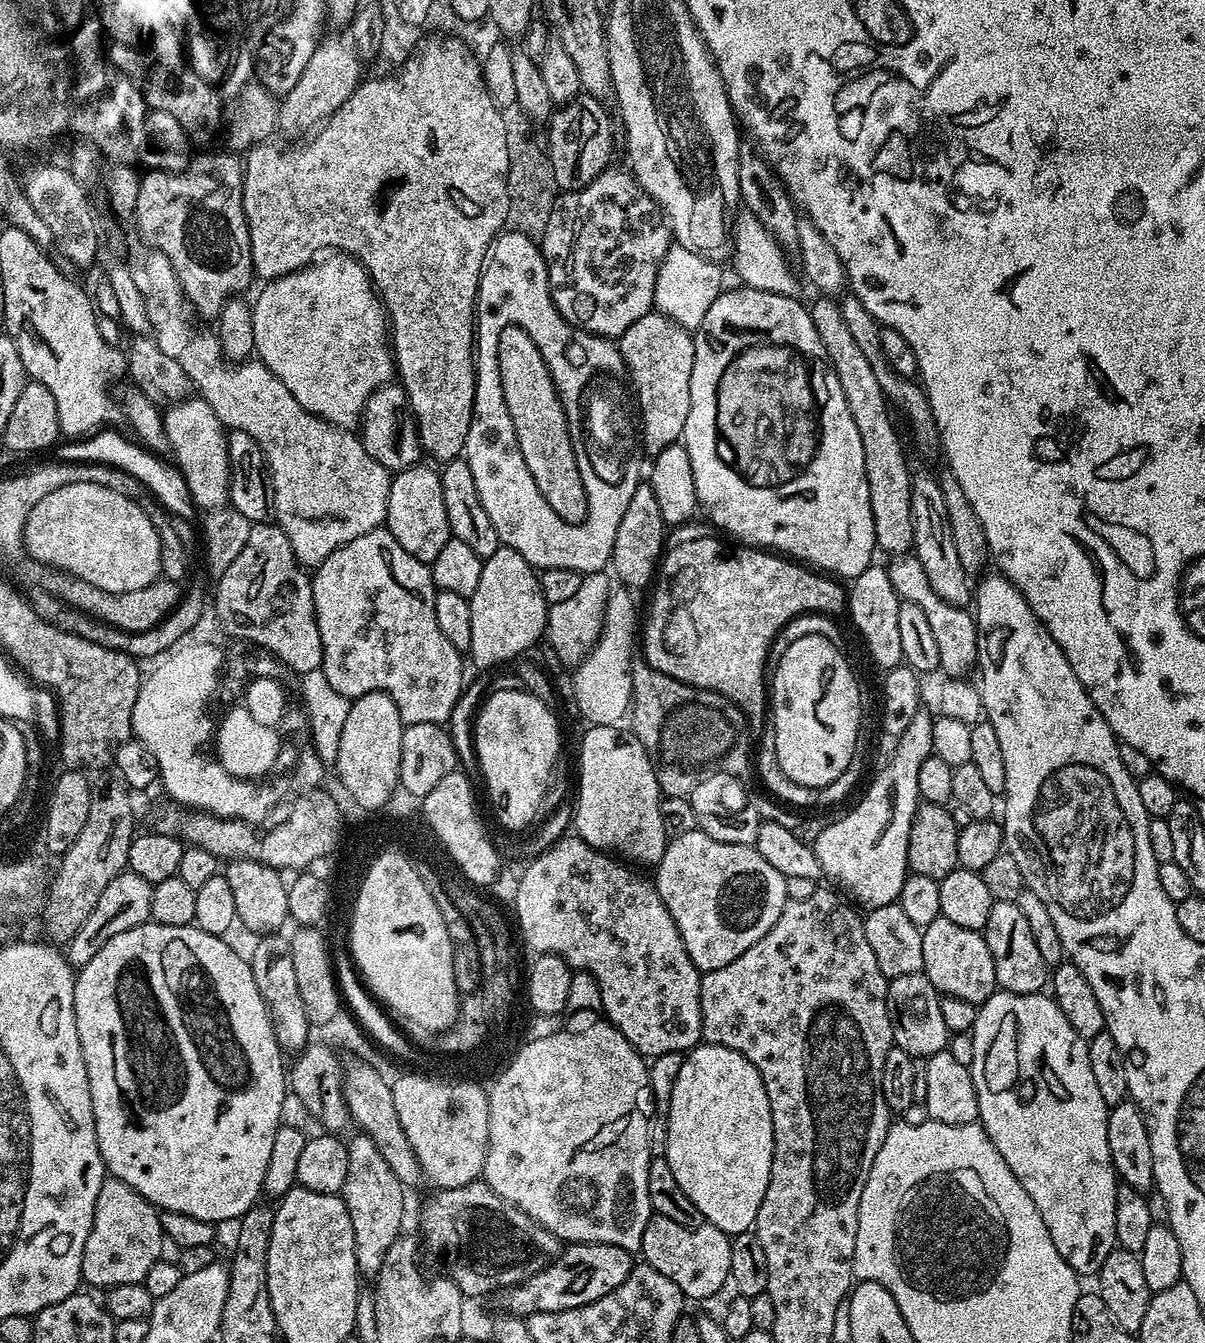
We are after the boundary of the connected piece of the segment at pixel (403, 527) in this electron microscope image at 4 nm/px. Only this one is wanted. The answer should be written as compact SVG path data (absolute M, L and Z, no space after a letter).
M422 467L404 468L392 476L386 527L394 534L394 538L398 538L398 546L402 546L402 550L418 558L421 564L431 565L438 554L442 554L442 546L446 546L450 538L450 529L446 518L441 473L436 468Z

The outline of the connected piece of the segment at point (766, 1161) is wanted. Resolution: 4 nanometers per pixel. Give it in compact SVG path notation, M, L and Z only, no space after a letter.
M701 1042L684 1056L682 1070L678 1070L678 1078L674 1078L674 1090L670 1094L670 1110L666 1114L668 1120L668 1145L662 1148L663 1155L668 1157L670 1170L674 1170L674 1178L678 1186L694 1202L701 1217L707 1223L713 1224L718 1230L722 1230L729 1238L749 1231L756 1223L758 1206L762 1206L762 1198L766 1198L766 1186L770 1178L770 1166L772 1165L772 1119L770 1118L770 1102L766 1098L766 1086L762 1086L762 1078L758 1070L743 1056L726 1046L718 1046Z

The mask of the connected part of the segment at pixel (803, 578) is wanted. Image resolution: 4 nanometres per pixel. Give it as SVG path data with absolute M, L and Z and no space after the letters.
M700 536L697 540L684 540L673 548L671 545L663 553L658 579L651 589L652 605L648 608L648 621L645 619L642 624L642 642L644 638L644 656L648 659L649 669L670 674L684 684L693 685L696 680L696 648L700 648L704 656L712 656L712 660L704 660L704 664L708 664L708 680L704 680L704 686L716 684L716 690L720 688L720 691L715 695L724 696L730 704L735 704L747 727L749 724L753 730L759 730L766 724L768 651L776 635L803 612L825 612L828 616L843 613L846 592L835 584L835 579L809 570L783 555L755 546L736 547L740 548L724 548L722 541L712 536Z

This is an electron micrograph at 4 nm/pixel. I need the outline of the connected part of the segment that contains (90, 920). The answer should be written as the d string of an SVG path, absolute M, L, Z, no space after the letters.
M125 870L120 876L114 878L98 899L93 912L86 918L85 924L66 944L66 950L68 950L66 959L73 969L83 968L86 962L90 962L90 958L94 958L94 954L98 954L98 950L102 950L102 946L106 946L106 942L110 942L110 938L139 924L149 923L148 911L153 891L153 885L148 884L146 878L138 878L138 874L130 870Z

